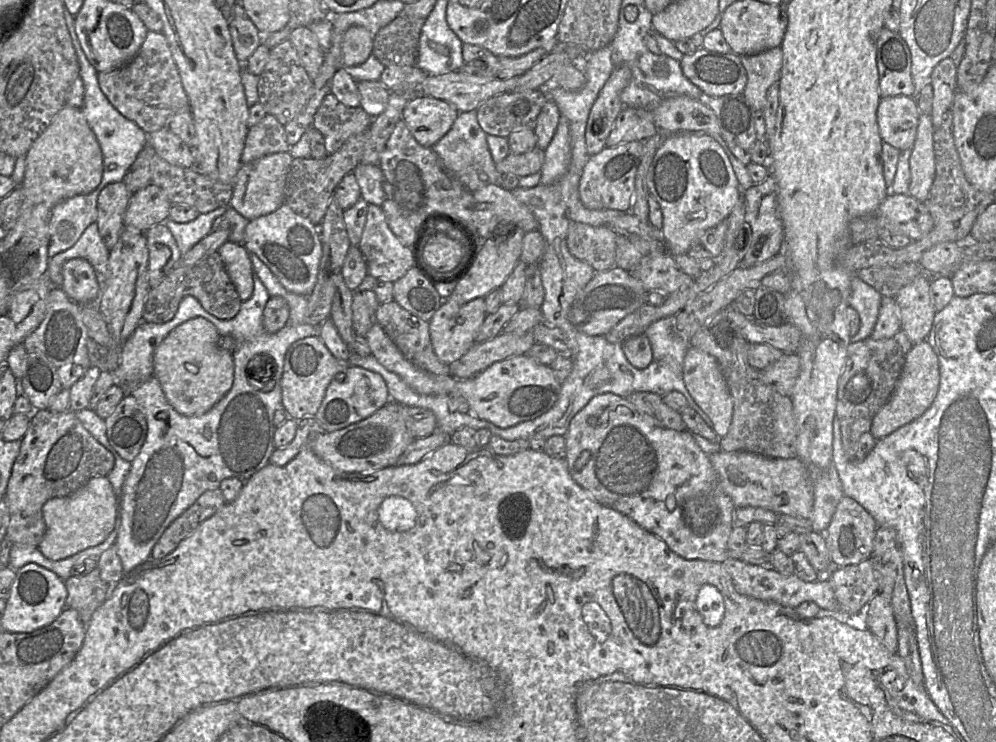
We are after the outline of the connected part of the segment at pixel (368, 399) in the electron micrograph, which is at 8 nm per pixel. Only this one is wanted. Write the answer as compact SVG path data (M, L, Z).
M349 365L345 373L339 373L329 384L315 418L325 431L334 432L368 418L389 401L388 388L381 375Z

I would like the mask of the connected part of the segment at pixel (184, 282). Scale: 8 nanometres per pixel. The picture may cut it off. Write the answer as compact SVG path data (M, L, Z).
M217 250L203 257L192 267L176 265L157 286L150 288L145 301L142 320L149 323L170 321L175 316L181 300L187 295L195 297L204 310L219 319L234 318L242 304Z

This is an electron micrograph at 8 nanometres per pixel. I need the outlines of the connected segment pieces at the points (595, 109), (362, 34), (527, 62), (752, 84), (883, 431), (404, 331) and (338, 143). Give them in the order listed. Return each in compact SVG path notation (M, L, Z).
M617 65L595 100L586 125L587 153L593 156L606 147L606 141L623 109L621 93L631 80L632 72L627 65Z
M353 25L345 32L341 44L342 64L356 66L364 63L372 54L372 35L365 27Z
M536 48L524 55L516 57L490 56L465 63L460 71L482 77L508 79L519 77L534 64L544 58L548 52L544 48Z
M778 46L757 54L739 56L747 72L743 95L755 110L763 110L768 89L781 77L782 48Z
M926 339L914 344L906 356L901 375L891 397L873 419L870 432L874 438L876 440L885 438L924 414L935 400L939 384L939 360L935 351Z
M395 301L380 304L376 321L415 366L436 375L450 374L449 365L440 361L434 352L429 322L411 314Z
M328 93L316 111L312 126L325 140L328 155L335 153L353 135L370 128L373 118L361 107L348 107Z

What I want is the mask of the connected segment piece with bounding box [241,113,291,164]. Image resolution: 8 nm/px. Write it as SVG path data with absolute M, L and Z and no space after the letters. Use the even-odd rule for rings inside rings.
M266 113L260 122L249 127L241 162L246 164L269 154L289 152L290 148L284 126L275 116Z

